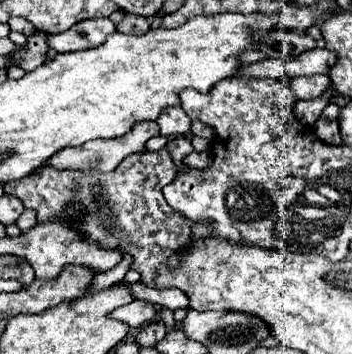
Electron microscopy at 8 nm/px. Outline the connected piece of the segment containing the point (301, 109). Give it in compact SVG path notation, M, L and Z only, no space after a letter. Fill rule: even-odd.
M330 85L328 91L322 95L322 99L314 99L314 101L298 101L296 103L296 117L306 123L306 125L314 125L314 121L320 117L320 113L324 111L324 107L332 101L332 95L334 95L334 87Z

